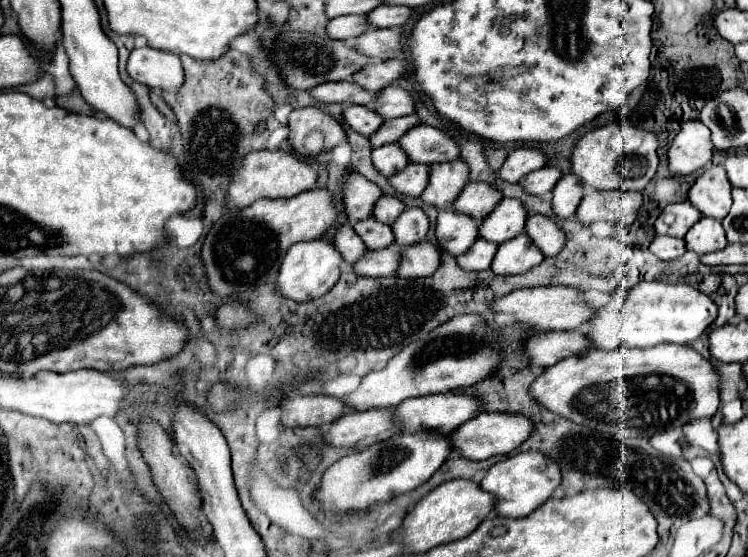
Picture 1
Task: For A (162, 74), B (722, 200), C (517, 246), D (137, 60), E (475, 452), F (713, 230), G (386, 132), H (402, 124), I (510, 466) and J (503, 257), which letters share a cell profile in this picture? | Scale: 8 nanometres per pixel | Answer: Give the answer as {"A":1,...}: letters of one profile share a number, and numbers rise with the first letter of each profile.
{"A":1,"B":2,"C":3,"D":1,"E":4,"F":5,"G":6,"H":6,"I":7,"J":3}

